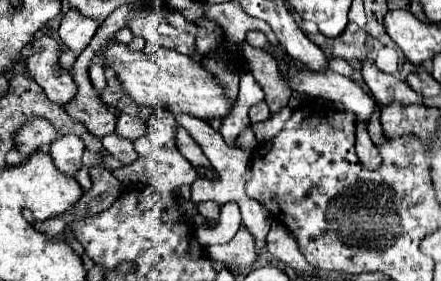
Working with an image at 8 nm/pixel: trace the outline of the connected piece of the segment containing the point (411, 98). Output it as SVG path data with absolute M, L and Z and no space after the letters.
M372 60L362 62L362 78L368 84L368 88L372 90L380 108L384 108L384 104L390 104L392 100L400 100L404 106L422 104L420 94L416 94L406 82L398 80L396 76L390 76L390 74L378 70L378 66Z

